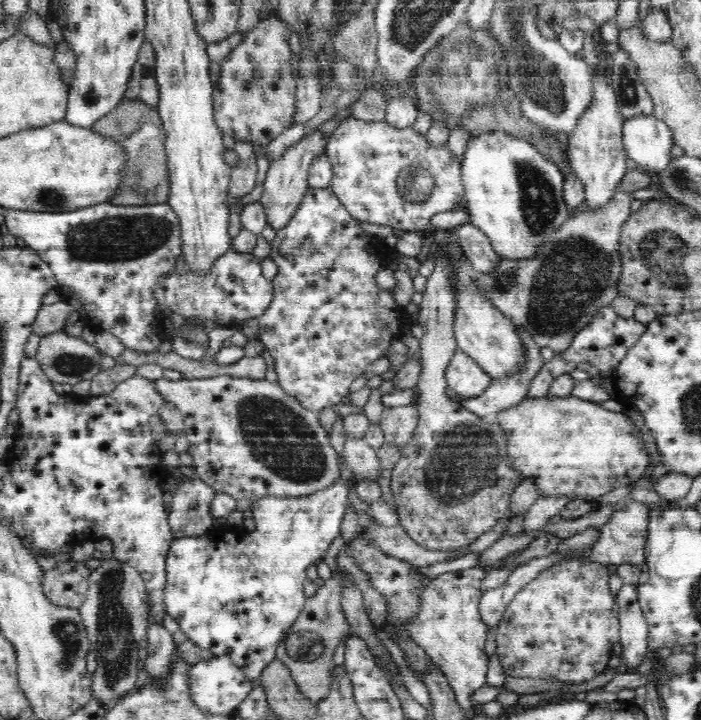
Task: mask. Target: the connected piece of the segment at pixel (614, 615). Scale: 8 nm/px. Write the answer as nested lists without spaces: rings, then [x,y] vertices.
[[[570,560],[556,563],[546,568],[534,578],[523,586],[515,595],[512,602],[506,607],[504,618],[500,620],[497,627],[496,653],[499,656],[503,670],[508,677],[516,677],[518,679],[536,679],[545,680],[545,682],[557,682],[557,680],[568,680],[568,682],[584,682],[584,680],[592,680],[594,676],[602,674],[609,666],[609,662],[613,662],[612,646],[620,640],[620,624],[618,603],[616,598],[612,597],[610,593],[610,586],[608,585],[608,578],[610,572],[604,564],[584,561],[584,560]]]

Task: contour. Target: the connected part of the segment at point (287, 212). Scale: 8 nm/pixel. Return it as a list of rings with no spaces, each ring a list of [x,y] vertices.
[[[324,124],[316,125],[304,138],[283,152],[280,158],[272,162],[262,184],[262,194],[259,203],[264,207],[267,221],[277,231],[284,228],[294,216],[299,204],[303,202],[304,195],[309,187],[309,170],[311,164],[320,156],[326,154],[327,145],[332,140],[332,132],[324,128]]]

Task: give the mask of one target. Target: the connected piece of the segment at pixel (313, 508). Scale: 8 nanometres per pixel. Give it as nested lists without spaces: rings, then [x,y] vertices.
[[[354,477],[354,482],[338,482],[331,488],[323,489],[309,494],[302,498],[278,498],[276,496],[266,496],[252,500],[252,516],[255,520],[255,530],[247,531],[243,526],[228,527],[224,524],[204,532],[200,536],[185,536],[184,538],[175,538],[171,544],[170,554],[167,556],[167,583],[164,588],[164,608],[169,616],[180,622],[180,630],[185,633],[187,639],[196,643],[200,648],[210,650],[213,656],[229,656],[234,664],[237,664],[244,671],[248,679],[258,679],[262,672],[272,664],[276,658],[276,651],[283,640],[289,634],[293,624],[303,614],[303,606],[307,602],[304,597],[304,581],[308,580],[305,574],[306,568],[315,564],[317,559],[322,559],[328,550],[328,546],[336,536],[340,535],[341,522],[346,514],[346,504],[348,504],[348,494],[352,487],[358,484],[359,478]]]

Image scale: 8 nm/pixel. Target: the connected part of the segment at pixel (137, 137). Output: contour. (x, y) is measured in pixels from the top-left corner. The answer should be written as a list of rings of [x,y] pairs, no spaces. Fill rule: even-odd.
[[[124,98],[112,112],[97,120],[92,129],[94,135],[116,141],[124,154],[117,190],[107,200],[110,204],[144,207],[168,203],[170,179],[165,151],[166,134],[157,108],[146,105],[139,98]]]

